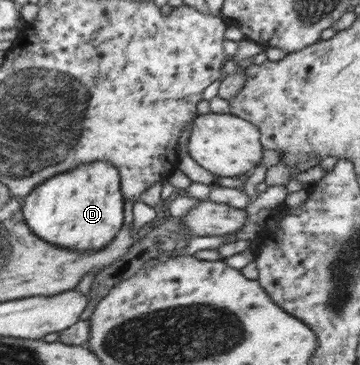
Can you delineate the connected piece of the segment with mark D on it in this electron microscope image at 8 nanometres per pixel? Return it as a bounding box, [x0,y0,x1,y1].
[24,162,125,252]

